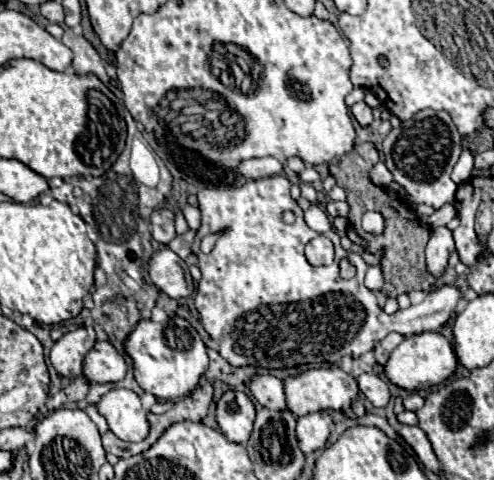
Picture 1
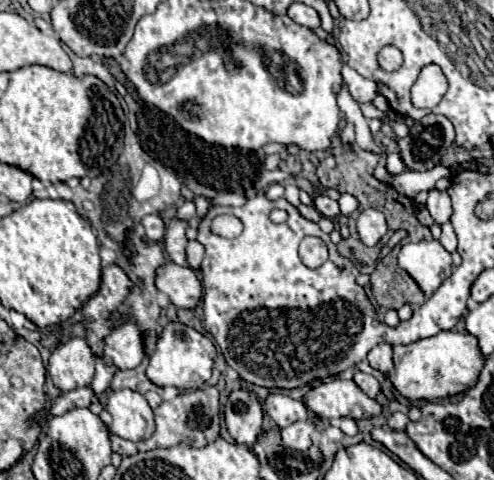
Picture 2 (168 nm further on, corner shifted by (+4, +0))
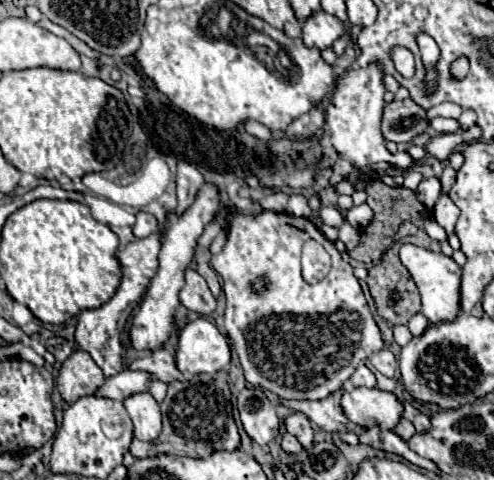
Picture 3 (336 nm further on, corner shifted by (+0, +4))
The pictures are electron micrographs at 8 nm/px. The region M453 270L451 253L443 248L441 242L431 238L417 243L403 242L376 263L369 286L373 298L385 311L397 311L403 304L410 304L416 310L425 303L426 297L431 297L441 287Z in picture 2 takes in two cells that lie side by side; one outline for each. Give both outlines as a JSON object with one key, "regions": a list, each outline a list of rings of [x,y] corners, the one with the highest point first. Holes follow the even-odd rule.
{"regions":[[[[437,240],[403,242],[399,247],[398,265],[417,282],[425,297],[431,297],[453,273],[451,253]]],[[[399,246],[394,247],[385,258],[376,263],[373,273],[370,274],[371,294],[385,311],[397,311],[403,304],[410,304],[416,310],[426,299],[417,282],[398,265],[399,250]]]]}

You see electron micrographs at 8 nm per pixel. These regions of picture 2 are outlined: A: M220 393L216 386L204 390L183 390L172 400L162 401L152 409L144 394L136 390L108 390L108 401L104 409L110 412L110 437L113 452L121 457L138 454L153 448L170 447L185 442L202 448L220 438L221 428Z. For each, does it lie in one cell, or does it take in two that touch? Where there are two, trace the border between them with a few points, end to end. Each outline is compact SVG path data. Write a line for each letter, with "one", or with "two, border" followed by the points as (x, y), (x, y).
A: two, border (153, 409), (155, 428), (152, 434), (145, 440), (131, 442), (115, 433), (111, 434)

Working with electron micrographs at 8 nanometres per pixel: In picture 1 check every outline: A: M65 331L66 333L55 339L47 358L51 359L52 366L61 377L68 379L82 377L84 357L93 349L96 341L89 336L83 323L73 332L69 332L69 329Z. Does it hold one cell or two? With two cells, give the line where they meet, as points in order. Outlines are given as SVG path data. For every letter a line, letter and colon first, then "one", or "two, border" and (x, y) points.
A: one

